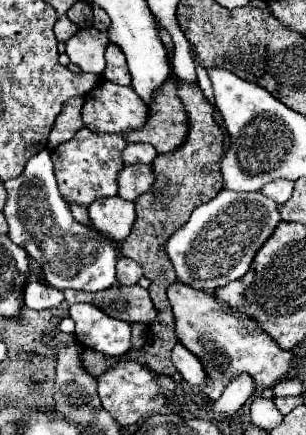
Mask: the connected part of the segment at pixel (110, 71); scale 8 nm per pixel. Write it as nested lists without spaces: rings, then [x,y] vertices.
[[[111,43],[105,52],[106,67],[103,71],[105,79],[119,85],[131,85],[131,77],[124,53],[115,45]]]

